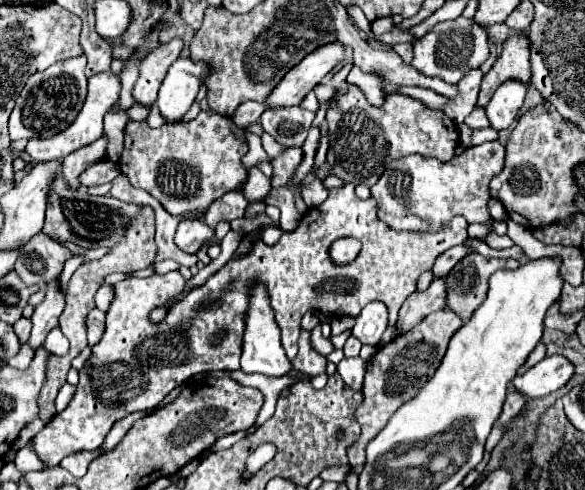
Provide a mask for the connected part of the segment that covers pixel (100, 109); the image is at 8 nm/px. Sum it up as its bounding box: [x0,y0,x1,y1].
[25,71,121,161]

